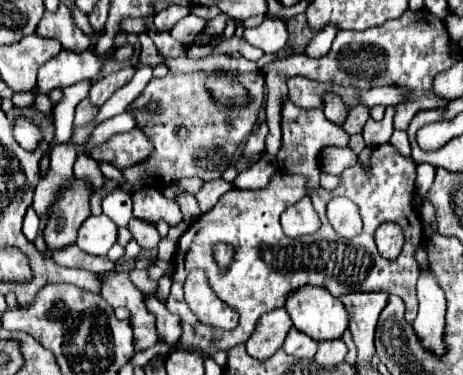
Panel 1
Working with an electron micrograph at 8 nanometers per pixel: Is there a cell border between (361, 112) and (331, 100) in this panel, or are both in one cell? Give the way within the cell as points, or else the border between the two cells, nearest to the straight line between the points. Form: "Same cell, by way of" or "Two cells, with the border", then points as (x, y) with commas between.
Two cells, with the border (342, 126), (349, 115), (349, 109)

